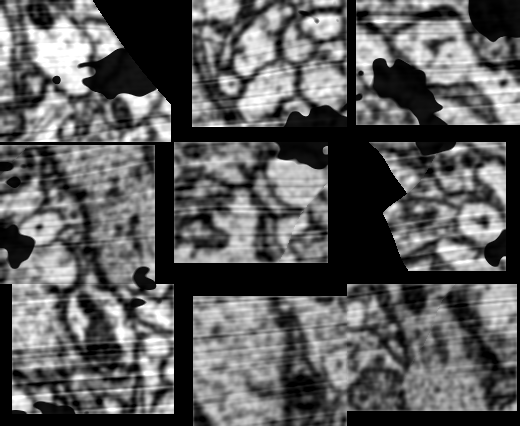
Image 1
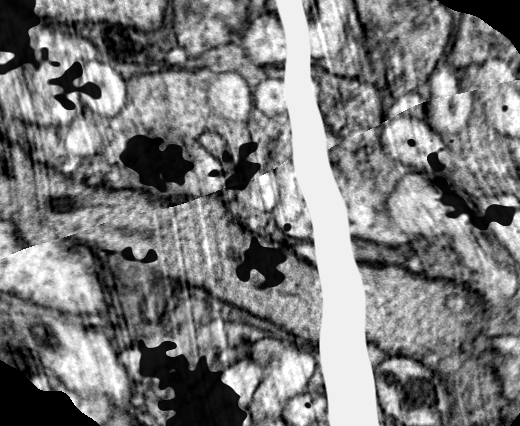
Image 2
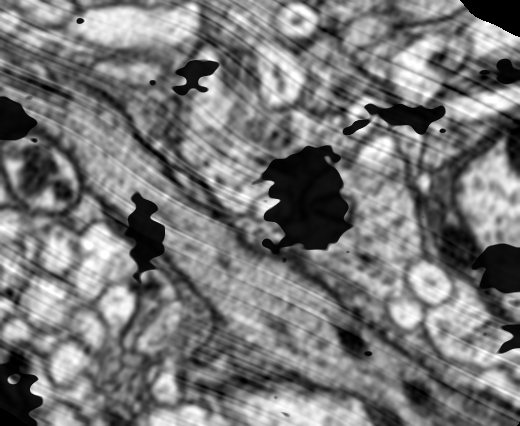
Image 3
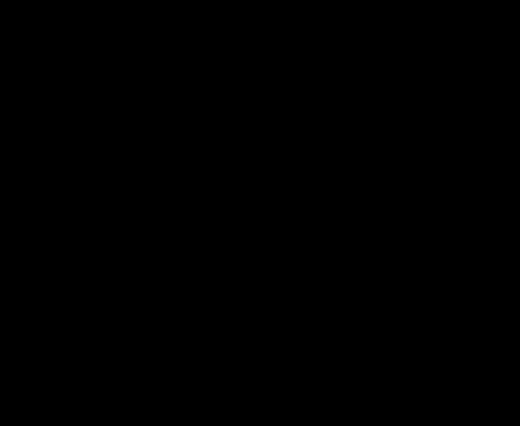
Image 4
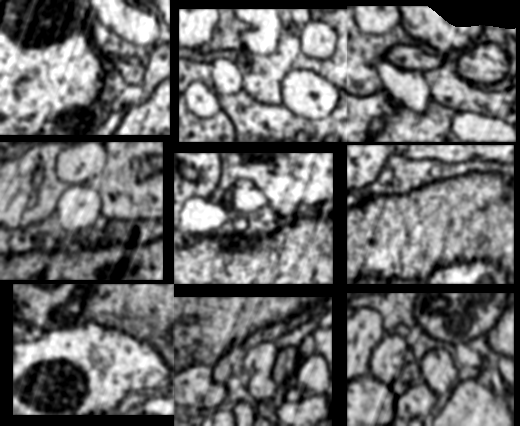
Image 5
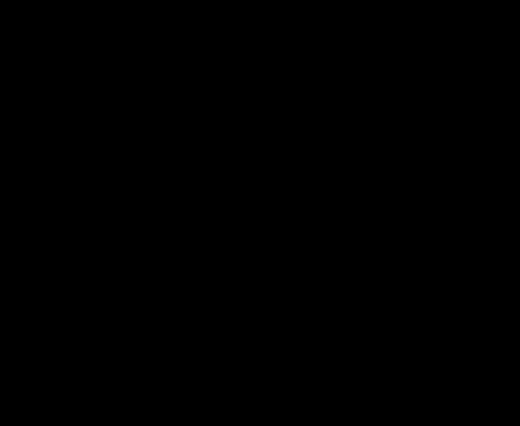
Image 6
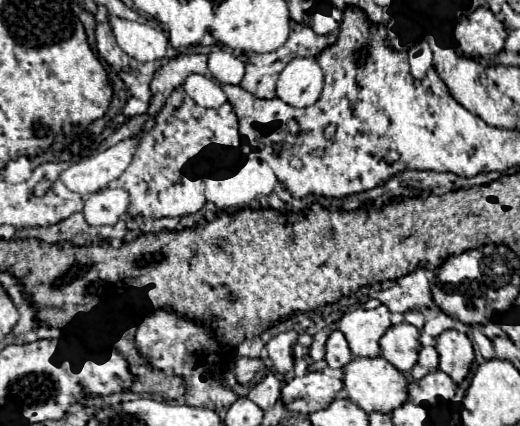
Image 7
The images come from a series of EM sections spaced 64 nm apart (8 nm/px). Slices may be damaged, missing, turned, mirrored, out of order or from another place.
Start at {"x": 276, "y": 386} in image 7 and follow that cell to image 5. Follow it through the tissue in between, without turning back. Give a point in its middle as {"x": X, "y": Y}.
{"x": 245, "y": 419}

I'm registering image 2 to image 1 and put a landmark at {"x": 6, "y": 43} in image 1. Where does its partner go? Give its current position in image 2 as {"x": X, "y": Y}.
{"x": 78, "y": 309}

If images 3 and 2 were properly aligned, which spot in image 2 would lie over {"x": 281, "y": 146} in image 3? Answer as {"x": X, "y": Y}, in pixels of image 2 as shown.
{"x": 354, "y": 158}

